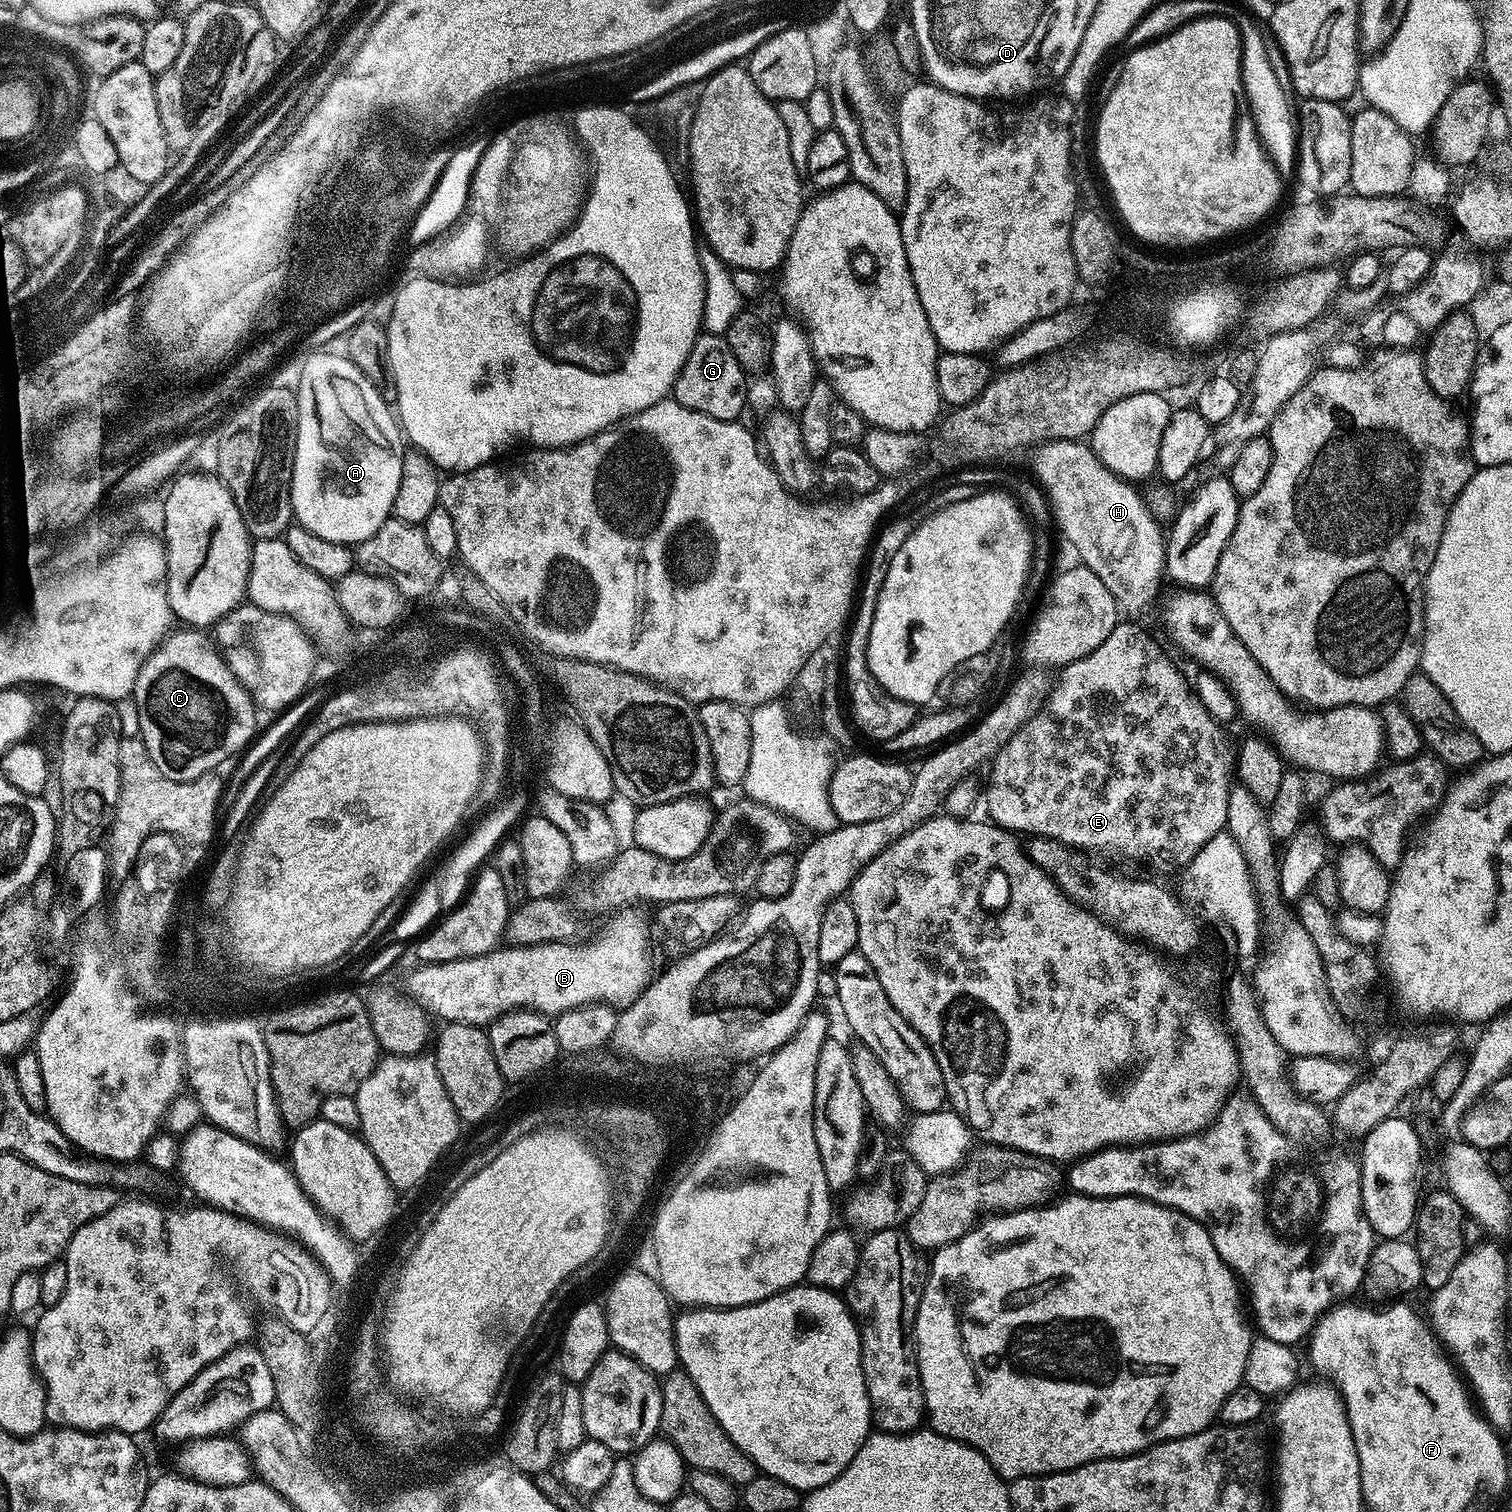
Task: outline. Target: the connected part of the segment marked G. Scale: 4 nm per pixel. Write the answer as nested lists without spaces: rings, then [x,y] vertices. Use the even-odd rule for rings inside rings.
[[[701,334],[697,336],[678,374],[671,395],[684,408],[701,412],[710,418],[736,422],[748,408],[749,383],[749,377],[738,358],[734,358],[727,339],[720,334]]]

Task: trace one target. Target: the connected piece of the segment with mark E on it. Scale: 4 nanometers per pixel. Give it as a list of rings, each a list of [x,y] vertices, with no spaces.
[[[1118,622],[1114,626],[1114,630],[1110,630],[1110,638],[1106,638],[1106,642],[1102,642],[1102,646],[1098,646],[1098,650],[1094,650],[1086,658],[1078,658],[1072,664],[1067,664],[1063,667],[1064,672],[1058,676],[1058,681],[1052,689],[1051,695],[1048,696],[1048,703],[1043,710],[1040,711],[1036,717],[1030,722],[1026,722],[1026,726],[1022,726],[1022,730],[1018,730],[1018,734],[1014,738],[1010,738],[1010,742],[1006,742],[1006,746],[1000,749],[1000,753],[991,761],[990,769],[992,768],[992,781],[988,784],[988,812],[991,823],[1007,830],[1009,833],[1017,834],[1016,832],[1025,832],[1025,837],[1031,838],[1033,836],[1044,836],[1048,840],[1056,840],[1059,844],[1066,844],[1070,848],[1083,850],[1083,848],[1097,848],[1100,852],[1113,852],[1116,856],[1125,856],[1128,860],[1137,860],[1140,864],[1149,864],[1156,872],[1172,872],[1175,870],[1183,870],[1198,854],[1206,842],[1209,842],[1215,835],[1225,831],[1228,827],[1226,822],[1226,798],[1228,797],[1228,790],[1230,787],[1230,779],[1228,780],[1228,772],[1230,776],[1230,768],[1224,765],[1224,756],[1220,753],[1220,748],[1216,745],[1216,728],[1218,728],[1217,721],[1213,720],[1208,715],[1208,711],[1204,709],[1204,705],[1200,703],[1199,699],[1193,694],[1193,691],[1188,688],[1181,676],[1181,674],[1168,661],[1167,656],[1163,650],[1160,649],[1159,644],[1146,632],[1143,632],[1136,624],[1124,624]]]

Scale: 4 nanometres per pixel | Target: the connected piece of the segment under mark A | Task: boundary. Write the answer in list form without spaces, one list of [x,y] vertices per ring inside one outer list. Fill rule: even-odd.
[[[316,350],[311,353],[312,357],[304,364],[304,369],[300,372],[300,385],[295,385],[294,391],[298,402],[298,438],[296,439],[296,453],[294,454],[294,474],[292,475],[292,515],[295,523],[301,524],[306,530],[318,534],[318,538],[326,538],[326,542],[338,542],[355,546],[370,538],[392,516],[394,506],[394,494],[398,494],[398,482],[402,482],[402,458],[406,451],[406,437],[400,427],[400,421],[394,415],[389,401],[380,396],[379,390],[373,386],[354,366],[354,362],[349,360],[347,355],[332,350]]]

